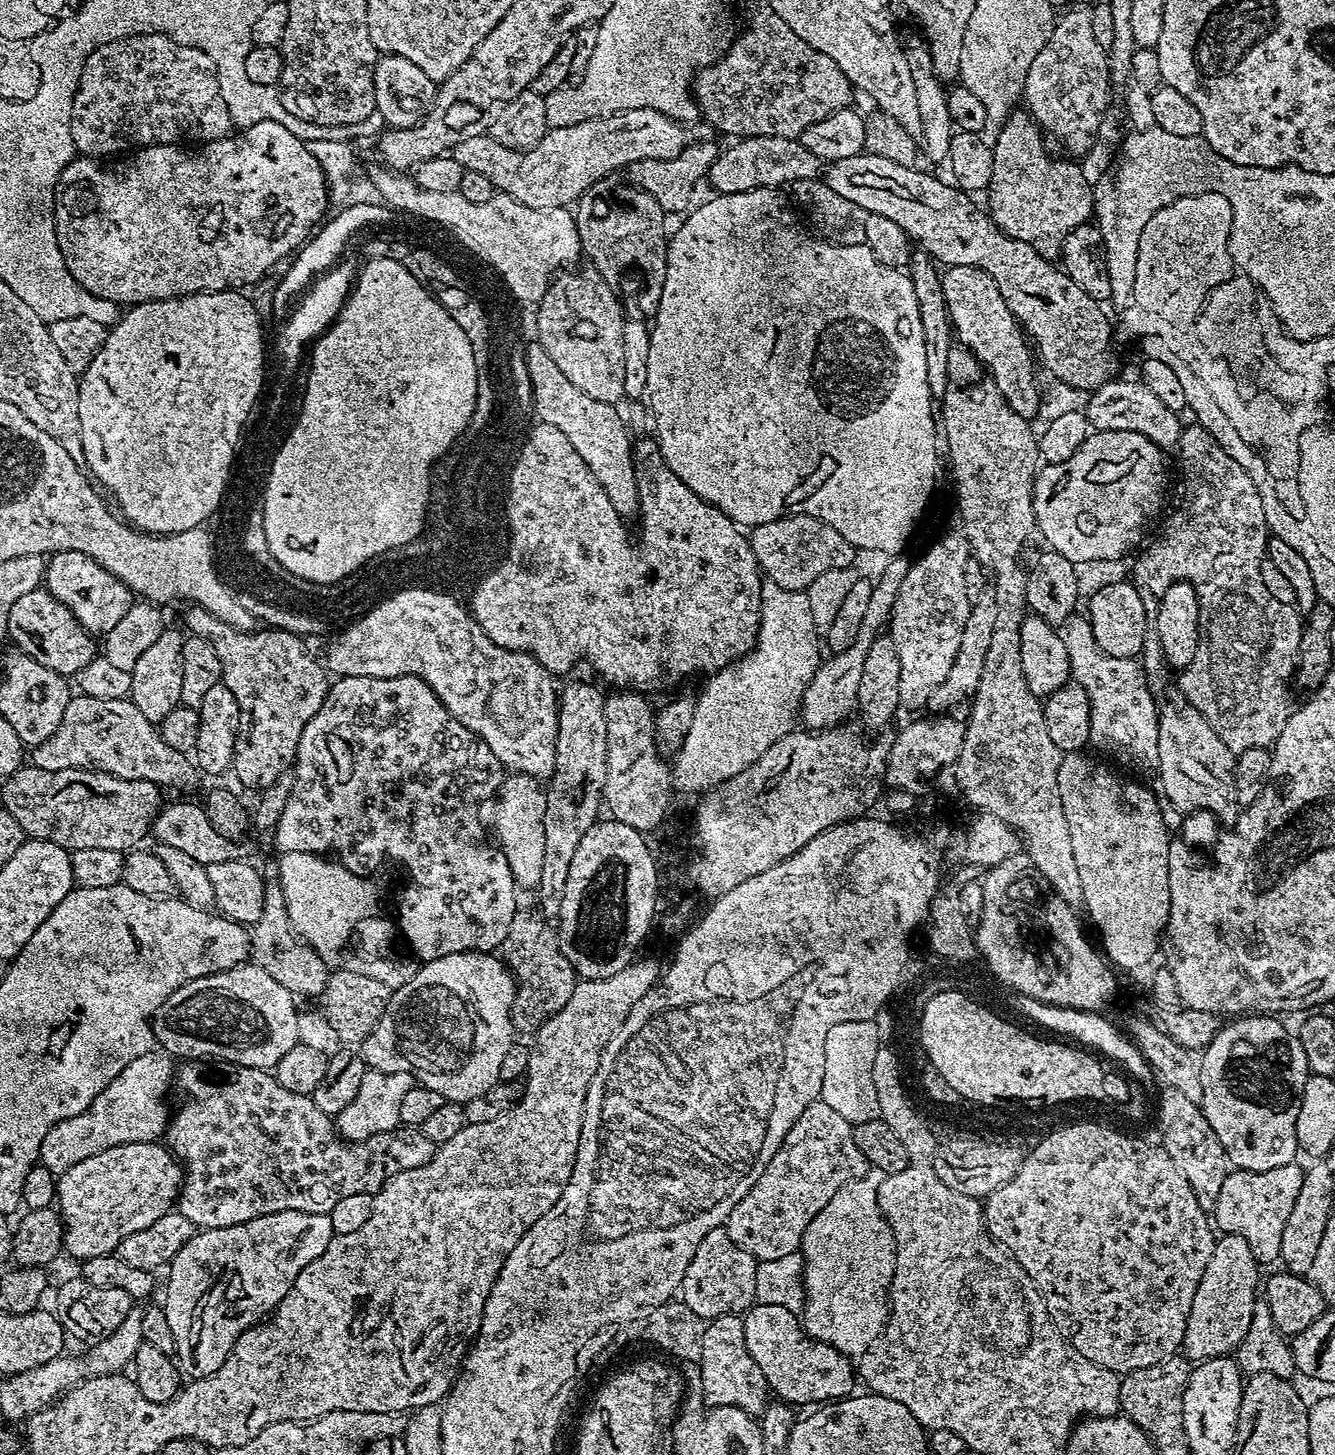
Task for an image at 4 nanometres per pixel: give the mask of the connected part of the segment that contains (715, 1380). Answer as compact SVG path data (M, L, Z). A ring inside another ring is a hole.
M743 1315L719 1316L704 1325L700 1367L700 1388L709 1405L718 1408L737 1408L746 1414L759 1417L770 1403L770 1391L762 1371L746 1348Z

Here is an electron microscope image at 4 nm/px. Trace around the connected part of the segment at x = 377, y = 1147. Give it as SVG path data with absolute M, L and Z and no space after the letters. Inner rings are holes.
M185 1059L184 1064L175 1069L174 1084L177 1089L184 1091L184 1105L180 1109L171 1113L166 1129L166 1147L177 1160L180 1161L184 1170L184 1183L180 1186L178 1197L178 1210L194 1222L197 1229L205 1228L225 1228L226 1226L238 1226L250 1222L254 1218L262 1218L266 1214L278 1214L282 1210L298 1210L299 1212L322 1212L330 1213L342 1198L347 1198L349 1194L362 1194L371 1192L373 1194L380 1191L380 1187L394 1174L402 1174L402 1170L414 1170L418 1166L426 1166L430 1158L434 1158L437 1145L426 1138L426 1134L420 1132L416 1126L397 1126L374 1134L365 1140L346 1140L340 1135L333 1117L322 1114L318 1106L314 1106L311 1096L294 1094L286 1090L276 1081L275 1075L271 1071L263 1068L243 1068L240 1064L229 1064L227 1062L209 1062L207 1059L190 1060Z

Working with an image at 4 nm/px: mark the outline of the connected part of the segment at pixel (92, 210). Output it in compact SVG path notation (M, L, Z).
M258 122L221 140L201 143L193 152L174 144L152 144L148 148L133 151L127 158L116 158L103 168L96 158L74 158L62 170L56 186L56 241L68 272L82 290L91 296L109 300L121 306L145 304L147 300L173 300L175 296L193 296L195 292L223 292L240 290L243 284L256 284L279 260L287 261L317 231L327 211L329 191L323 170L311 156L305 141L276 122Z

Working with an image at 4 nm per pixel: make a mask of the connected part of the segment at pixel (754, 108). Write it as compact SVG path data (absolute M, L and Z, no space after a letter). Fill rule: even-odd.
M767 6L756 8L748 16L748 29L740 37L733 39L728 51L713 64L700 69L692 82L692 94L700 108L700 115L711 124L717 133L725 132L728 138L745 136L773 135L777 138L794 139L806 130L806 126L814 126L814 122L822 122L822 118L830 118L838 110L849 107L854 100L852 83L838 70L838 66L826 58L814 46L802 42L782 18Z

